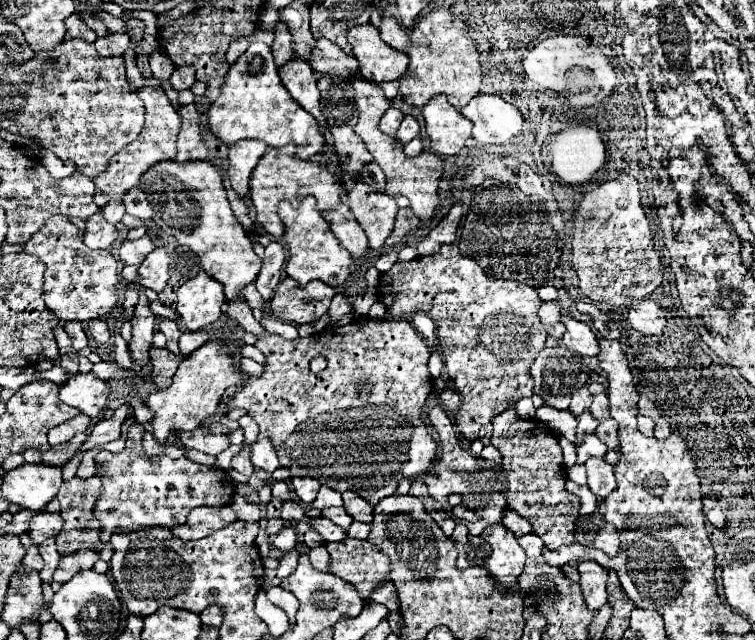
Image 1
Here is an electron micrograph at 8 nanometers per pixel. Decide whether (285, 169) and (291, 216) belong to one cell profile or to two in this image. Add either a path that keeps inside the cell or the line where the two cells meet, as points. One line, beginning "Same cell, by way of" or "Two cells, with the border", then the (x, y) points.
Two cells, with the border (284, 235), (284, 224), (277, 212), (280, 201), (288, 200), (293, 206), (298, 206), (309, 196)

